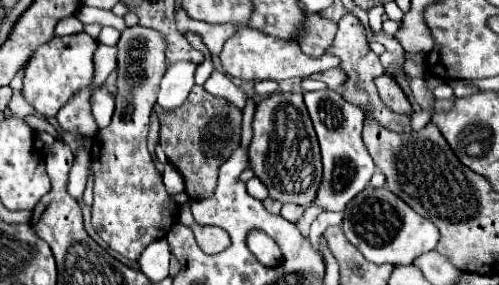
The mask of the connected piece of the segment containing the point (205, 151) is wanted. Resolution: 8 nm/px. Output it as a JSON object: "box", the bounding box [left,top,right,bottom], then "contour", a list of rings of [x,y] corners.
{"box":[155,86,241,200],"contour":[[[193,86],[185,104],[163,116],[163,108],[155,108],[159,116],[159,144],[169,162],[177,166],[185,180],[185,192],[191,200],[211,198],[217,186],[219,166],[231,156],[241,142],[241,110],[229,104],[225,98],[211,96],[203,86]]]}

